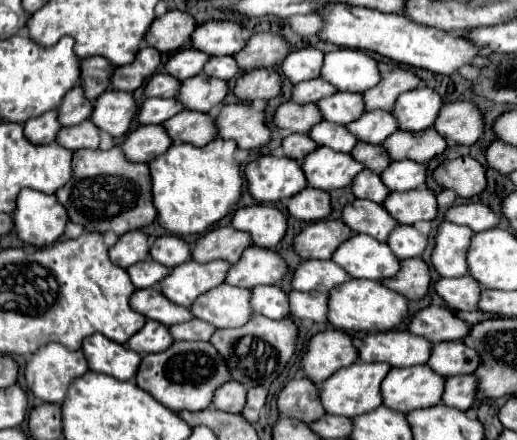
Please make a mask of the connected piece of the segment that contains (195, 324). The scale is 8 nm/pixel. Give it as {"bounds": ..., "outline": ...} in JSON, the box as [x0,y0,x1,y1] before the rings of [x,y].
{"bounds":[168,320,216,342],"outline":[[[188,320],[188,322],[180,322],[168,328],[172,332],[172,340],[180,342],[180,340],[210,340],[212,332],[216,330],[214,326],[210,326],[208,322],[200,322],[200,320]]]}

